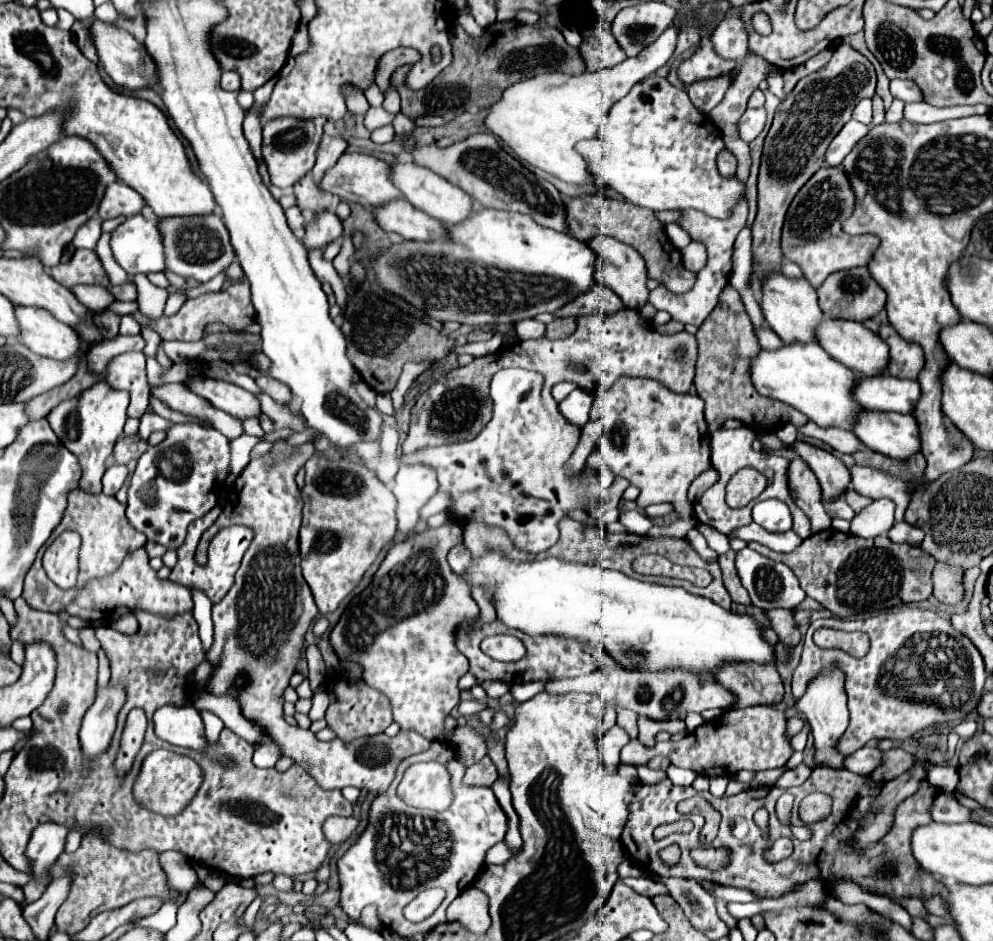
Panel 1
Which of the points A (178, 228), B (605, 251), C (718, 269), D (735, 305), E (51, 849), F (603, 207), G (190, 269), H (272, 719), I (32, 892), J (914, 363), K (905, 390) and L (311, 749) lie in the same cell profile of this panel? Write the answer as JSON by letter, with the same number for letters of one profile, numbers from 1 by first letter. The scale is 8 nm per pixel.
{"A":1,"B":2,"C":3,"D":4,"E":5,"F":6,"G":1,"H":7,"I":5,"J":8,"K":9,"L":7}

